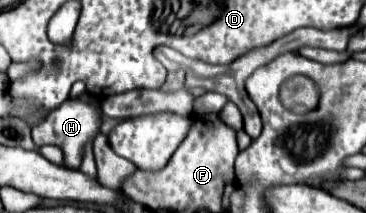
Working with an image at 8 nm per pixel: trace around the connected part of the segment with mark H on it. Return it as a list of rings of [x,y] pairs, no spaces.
[[[65,100],[59,108],[55,108],[53,112],[49,112],[49,116],[37,124],[31,132],[33,132],[33,142],[35,144],[57,144],[63,150],[65,156],[65,166],[77,170],[81,166],[83,160],[83,152],[85,152],[85,144],[93,142],[99,134],[101,128],[101,106],[99,102],[85,102],[85,100]]]

